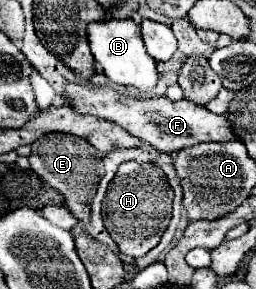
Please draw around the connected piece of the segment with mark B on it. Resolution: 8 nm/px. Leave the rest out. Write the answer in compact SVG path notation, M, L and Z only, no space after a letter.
M134 21L94 23L88 29L88 41L90 41L92 55L96 57L96 63L100 63L104 75L112 83L116 83L120 87L130 87L130 89L138 91L140 95L146 95L156 87L156 83L158 83L156 61L146 53L140 27Z

